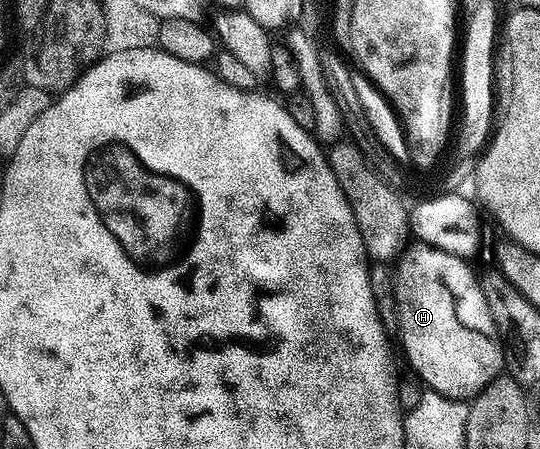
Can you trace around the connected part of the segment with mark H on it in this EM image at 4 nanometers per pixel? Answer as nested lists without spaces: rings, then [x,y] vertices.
[[[418,241],[400,254],[397,266],[393,271],[395,310],[399,313],[397,330],[414,374],[430,390],[445,397],[474,399],[505,367],[504,344],[487,332],[494,332],[496,325],[485,301],[480,276],[471,272],[468,260]]]

